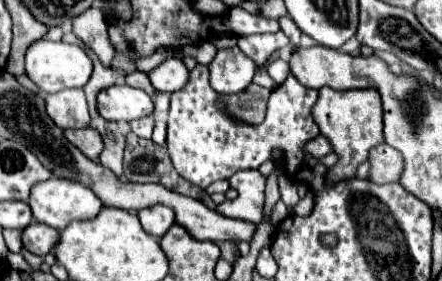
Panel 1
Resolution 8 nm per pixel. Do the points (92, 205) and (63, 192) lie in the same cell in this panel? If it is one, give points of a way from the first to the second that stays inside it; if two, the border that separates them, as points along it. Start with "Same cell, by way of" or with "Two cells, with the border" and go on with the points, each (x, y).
Same cell, by way of (67, 205)

